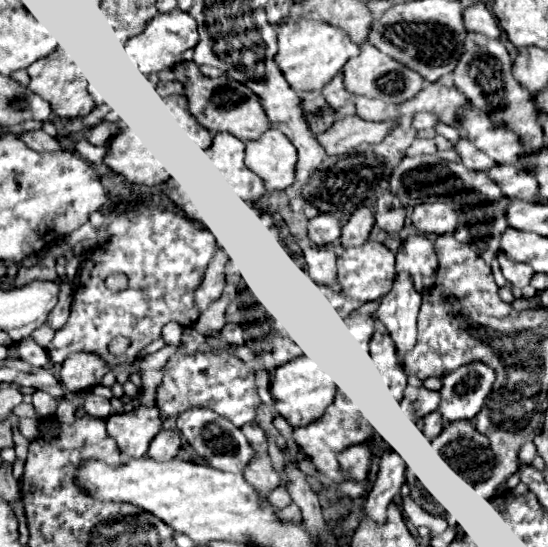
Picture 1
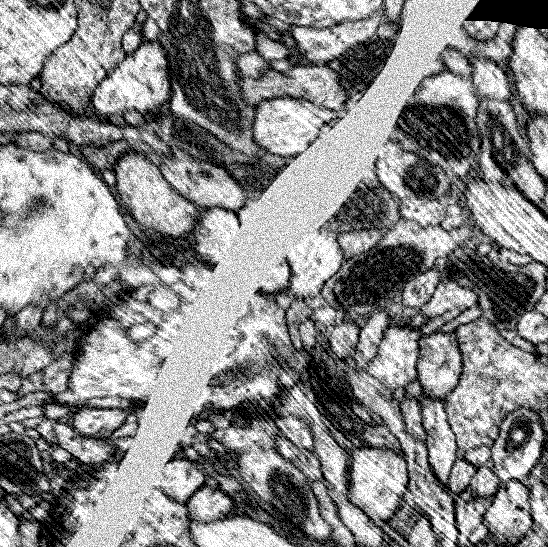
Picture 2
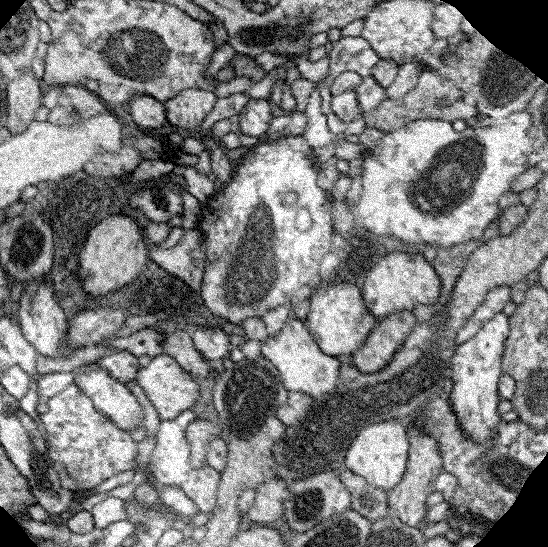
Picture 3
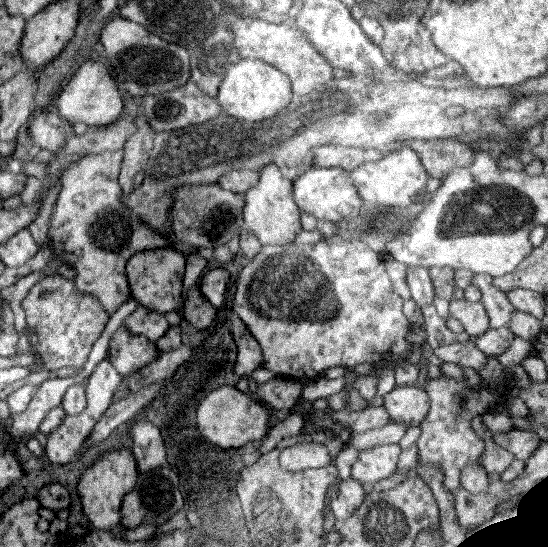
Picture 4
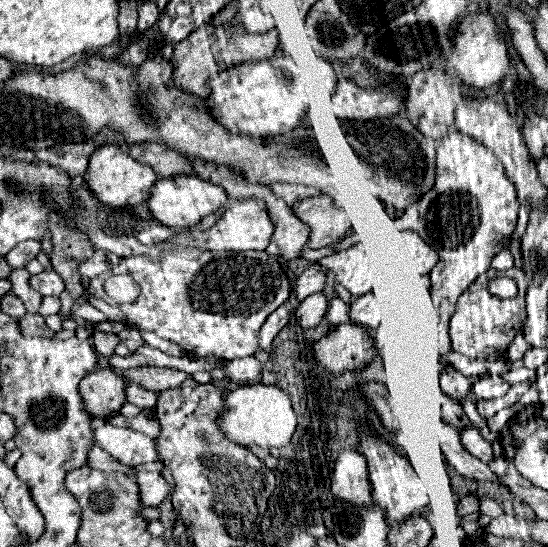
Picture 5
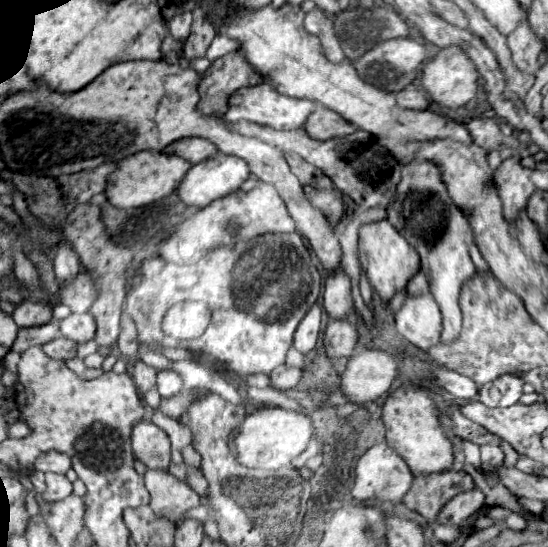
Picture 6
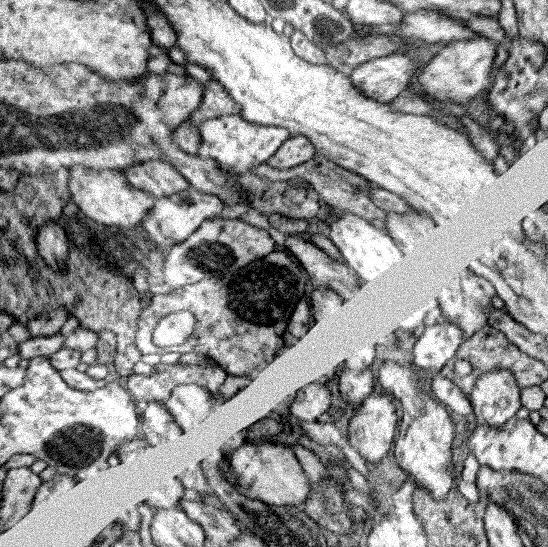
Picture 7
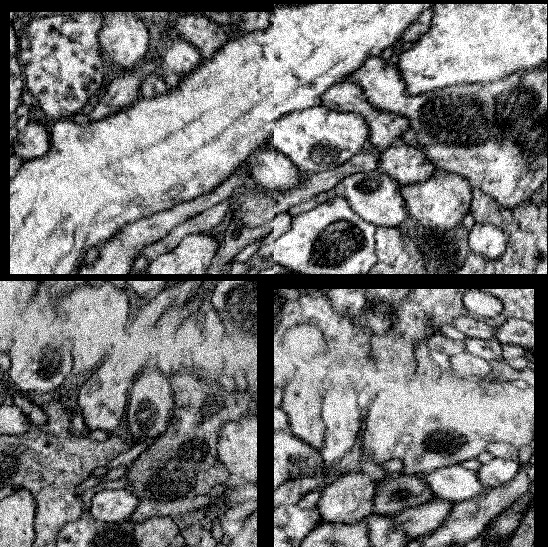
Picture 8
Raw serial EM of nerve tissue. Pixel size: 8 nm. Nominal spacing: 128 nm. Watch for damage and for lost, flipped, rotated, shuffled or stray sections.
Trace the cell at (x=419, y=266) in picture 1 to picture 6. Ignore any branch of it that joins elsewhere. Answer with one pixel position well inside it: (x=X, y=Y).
(x=369, y=376)

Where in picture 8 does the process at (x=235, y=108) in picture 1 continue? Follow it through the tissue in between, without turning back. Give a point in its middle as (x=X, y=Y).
(x=407, y=166)

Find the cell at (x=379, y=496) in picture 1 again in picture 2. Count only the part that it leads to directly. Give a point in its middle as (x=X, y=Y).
(x=469, y=512)

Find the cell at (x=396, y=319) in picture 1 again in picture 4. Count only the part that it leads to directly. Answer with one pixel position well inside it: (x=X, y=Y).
(x=149, y=453)

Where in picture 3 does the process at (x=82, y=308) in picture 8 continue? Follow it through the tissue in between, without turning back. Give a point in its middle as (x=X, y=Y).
(x=122, y=366)

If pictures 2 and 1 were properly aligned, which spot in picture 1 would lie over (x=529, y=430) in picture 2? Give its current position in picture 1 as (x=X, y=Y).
(x=494, y=363)

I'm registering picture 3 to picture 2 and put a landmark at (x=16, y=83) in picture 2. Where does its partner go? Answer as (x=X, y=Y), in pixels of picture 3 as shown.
(x=545, y=256)

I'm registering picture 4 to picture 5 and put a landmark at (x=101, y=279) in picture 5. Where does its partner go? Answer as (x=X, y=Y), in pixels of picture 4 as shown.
(x=410, y=298)

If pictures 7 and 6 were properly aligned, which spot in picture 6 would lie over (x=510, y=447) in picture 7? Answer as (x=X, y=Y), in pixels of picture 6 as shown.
(x=512, y=414)

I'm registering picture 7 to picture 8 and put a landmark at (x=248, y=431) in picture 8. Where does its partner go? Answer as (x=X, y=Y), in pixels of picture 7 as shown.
(x=263, y=461)

